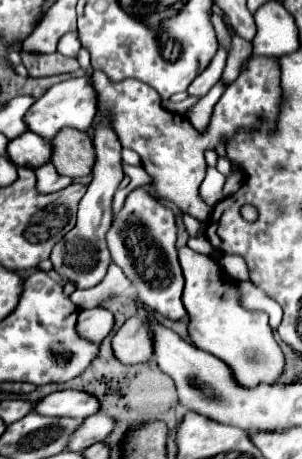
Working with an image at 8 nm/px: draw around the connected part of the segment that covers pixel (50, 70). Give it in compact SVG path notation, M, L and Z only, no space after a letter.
M20 50L22 56L22 64L28 68L32 78L40 78L40 76L56 76L56 74L72 74L76 72L78 60L76 58L66 58L56 54L30 54Z

